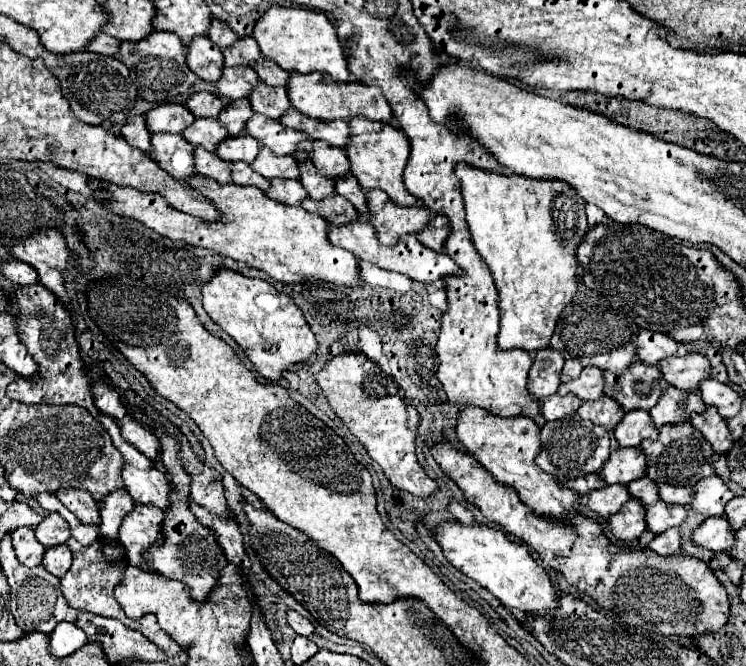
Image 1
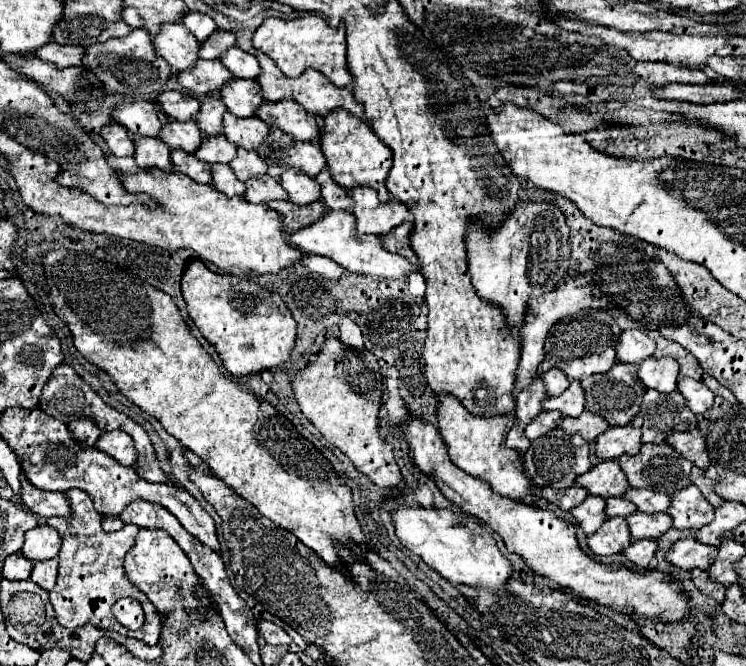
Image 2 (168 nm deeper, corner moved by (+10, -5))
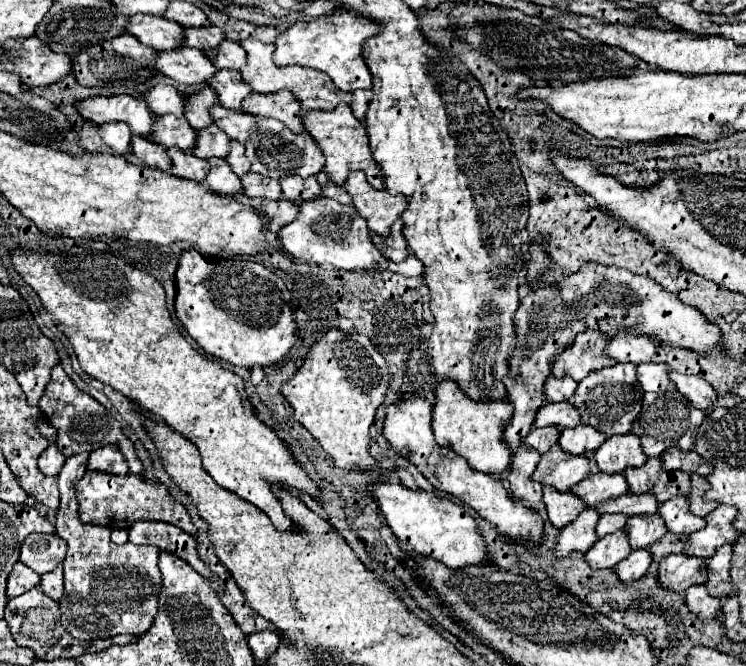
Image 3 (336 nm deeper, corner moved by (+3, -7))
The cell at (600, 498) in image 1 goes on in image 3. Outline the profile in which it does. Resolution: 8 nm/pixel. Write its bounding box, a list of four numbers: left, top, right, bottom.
[556,508,600,556]

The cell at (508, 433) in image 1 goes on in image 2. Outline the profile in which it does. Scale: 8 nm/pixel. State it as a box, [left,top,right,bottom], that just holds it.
[437,398,531,500]

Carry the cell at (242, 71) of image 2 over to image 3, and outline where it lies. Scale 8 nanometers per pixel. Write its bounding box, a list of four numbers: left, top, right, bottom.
[206,40,246,70]

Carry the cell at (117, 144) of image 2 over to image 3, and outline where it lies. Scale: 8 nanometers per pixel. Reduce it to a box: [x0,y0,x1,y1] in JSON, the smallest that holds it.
[100,124,132,156]

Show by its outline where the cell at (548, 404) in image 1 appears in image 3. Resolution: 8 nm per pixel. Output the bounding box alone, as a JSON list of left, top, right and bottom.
[522,426,560,454]

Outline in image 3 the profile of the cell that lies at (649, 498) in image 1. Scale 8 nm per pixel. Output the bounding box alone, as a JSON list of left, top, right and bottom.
[596,512,628,538]

